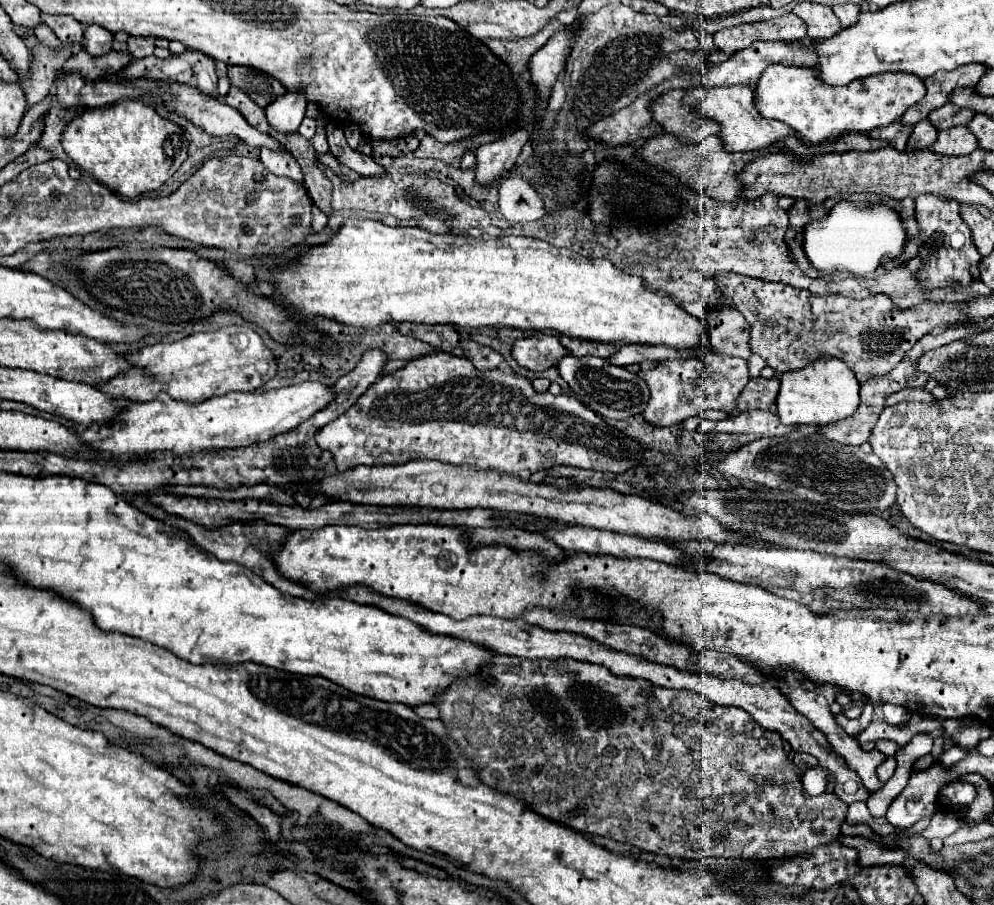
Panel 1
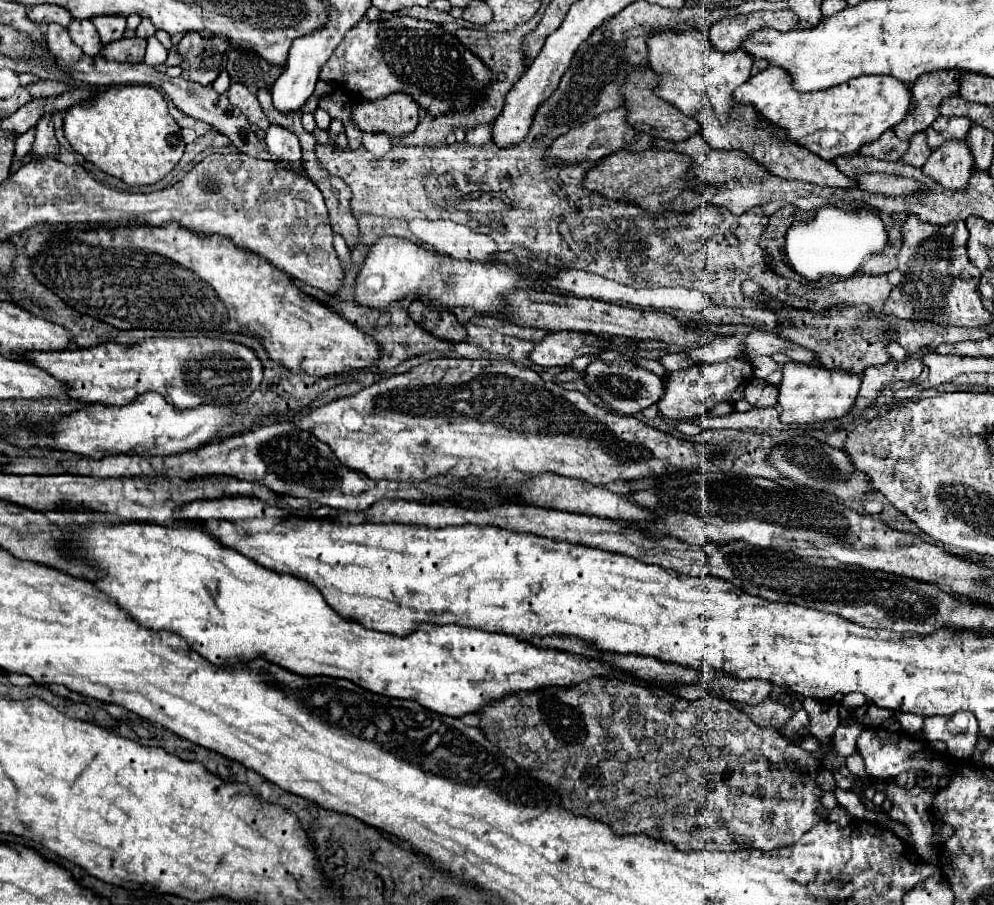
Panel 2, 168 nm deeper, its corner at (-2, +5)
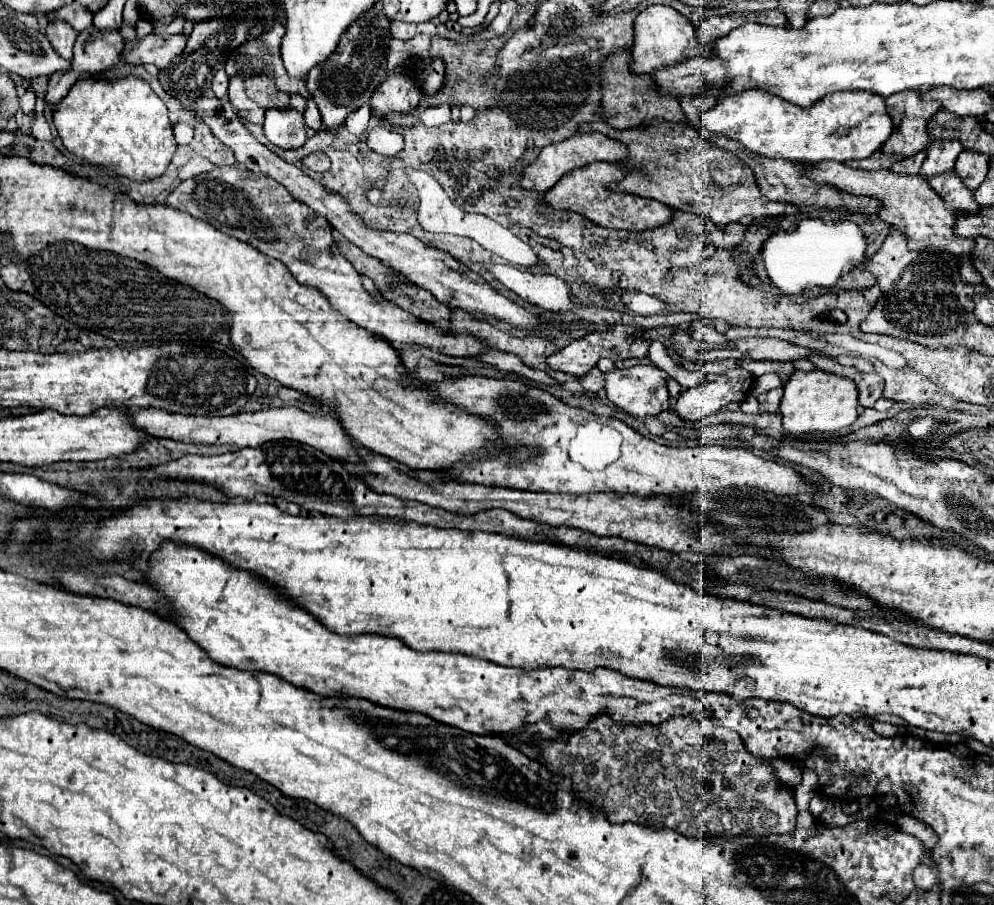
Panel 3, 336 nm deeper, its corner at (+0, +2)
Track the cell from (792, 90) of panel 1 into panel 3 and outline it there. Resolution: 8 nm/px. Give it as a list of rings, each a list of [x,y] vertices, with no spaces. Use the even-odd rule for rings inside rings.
[[[747,89],[747,93],[723,95],[719,103],[703,115],[703,123],[709,131],[735,139],[753,153],[803,163],[819,163],[819,161],[845,163],[851,159],[865,159],[871,157],[891,135],[891,117],[887,117],[885,99],[875,93],[833,93],[823,97],[823,101],[811,105],[811,109],[799,109],[795,105],[787,105],[787,101],[775,97],[773,93],[767,93],[765,89]]]

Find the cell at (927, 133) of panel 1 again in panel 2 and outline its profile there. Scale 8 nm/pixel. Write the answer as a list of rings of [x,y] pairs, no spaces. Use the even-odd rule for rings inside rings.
[[[921,132],[921,134],[915,134],[911,138],[909,150],[903,154],[901,160],[907,162],[907,164],[911,164],[911,166],[915,166],[915,168],[921,168],[927,162],[929,154],[931,154],[931,150],[925,146],[925,134]]]

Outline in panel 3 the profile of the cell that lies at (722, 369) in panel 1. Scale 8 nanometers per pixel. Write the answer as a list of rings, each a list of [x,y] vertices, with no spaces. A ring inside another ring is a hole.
[[[739,367],[721,375],[705,375],[701,385],[679,393],[673,411],[685,421],[705,419],[731,401],[743,401],[751,393],[753,379],[751,373]]]

